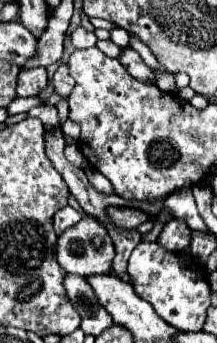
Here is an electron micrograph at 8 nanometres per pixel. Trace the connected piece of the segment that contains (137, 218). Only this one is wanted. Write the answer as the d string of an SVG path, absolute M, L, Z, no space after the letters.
M111 206L107 208L107 214L111 216L111 222L115 222L115 226L119 228L127 228L127 230L133 230L137 228L139 224L147 222L149 216L145 212L137 212L133 208L117 208L117 206Z

